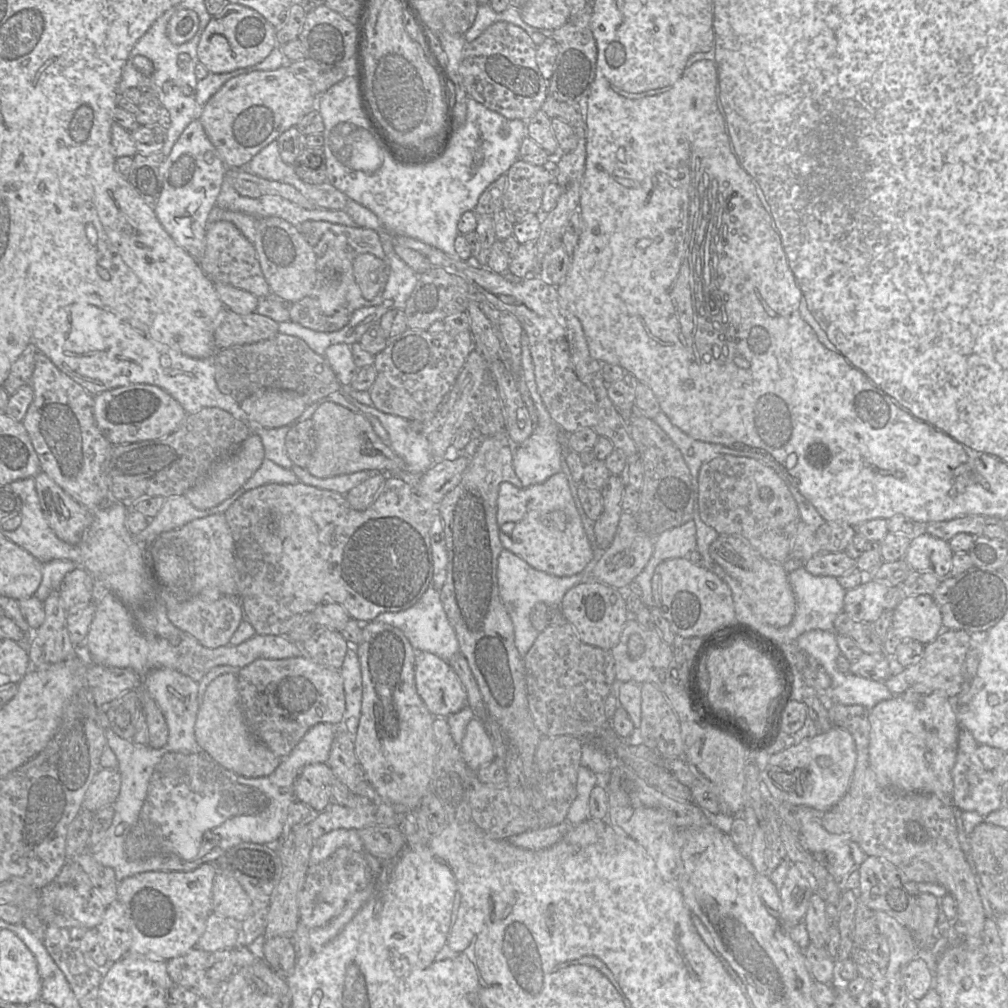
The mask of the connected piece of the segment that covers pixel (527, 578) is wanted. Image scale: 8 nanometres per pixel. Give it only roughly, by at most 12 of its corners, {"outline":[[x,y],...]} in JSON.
{"outline":[[510,551],[498,558],[499,596],[524,657],[539,632],[530,622],[538,603],[559,606],[591,579],[596,562],[574,576],[531,567]]}

